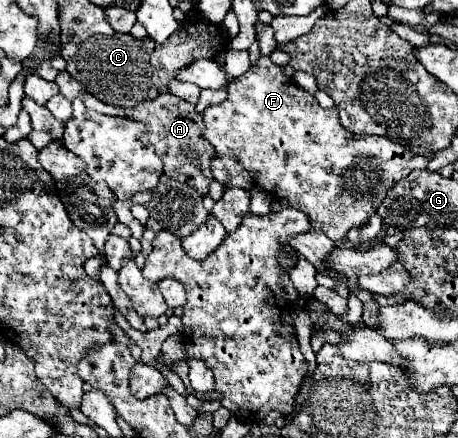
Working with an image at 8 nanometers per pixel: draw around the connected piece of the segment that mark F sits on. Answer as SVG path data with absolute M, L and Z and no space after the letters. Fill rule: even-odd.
M261 57L257 67L251 67L245 75L233 79L229 83L229 97L219 105L209 107L203 113L203 119L205 135L215 147L217 155L233 153L237 161L245 165L255 185L259 185L269 195L283 199L291 207L303 211L309 217L311 227L323 231L333 241L343 241L349 229L365 225L395 181L403 179L403 175L413 169L425 169L427 163L433 159L433 153L411 155L407 147L393 143L387 137L363 137L345 131L345 127L341 127L339 123L335 107L319 107L315 97L297 87L293 79L287 77L283 69L275 65L269 57Z

